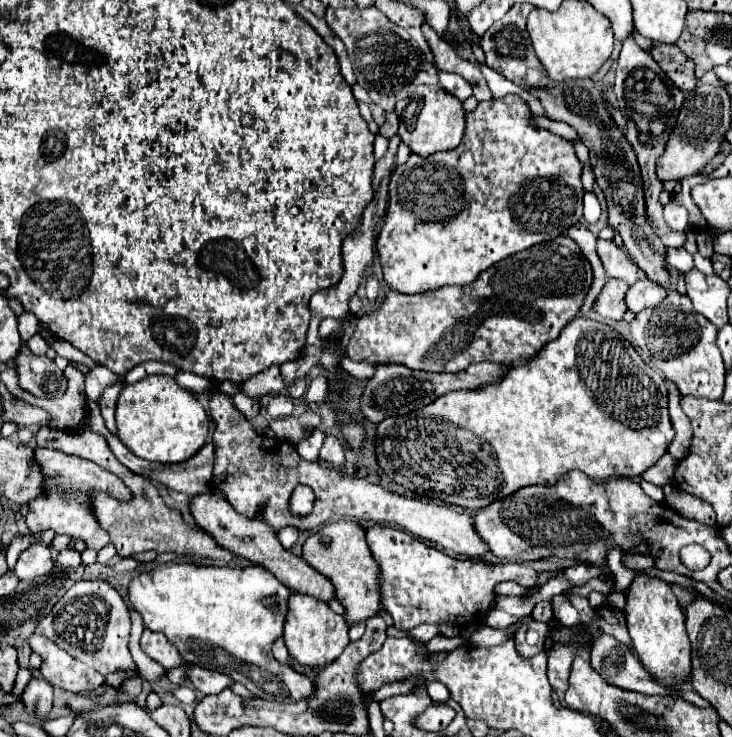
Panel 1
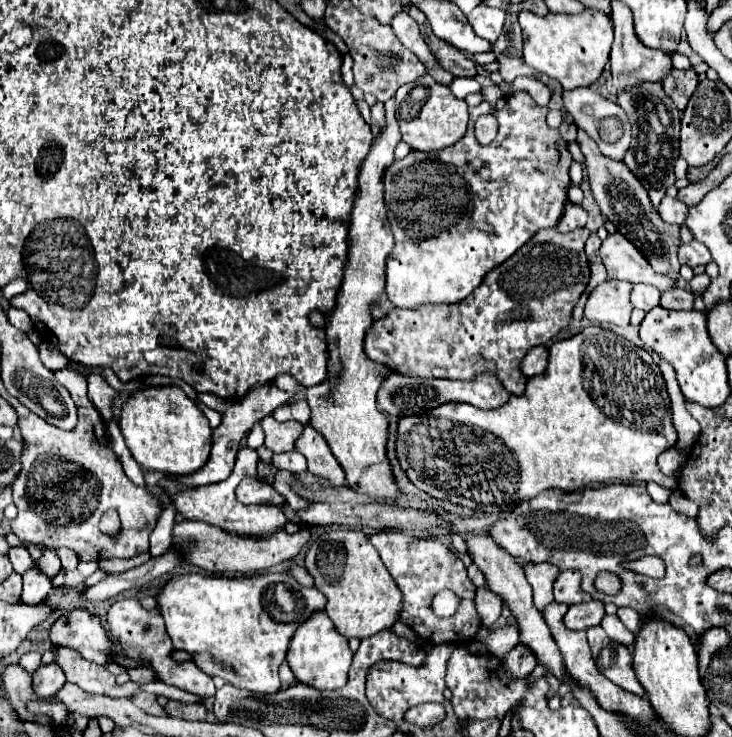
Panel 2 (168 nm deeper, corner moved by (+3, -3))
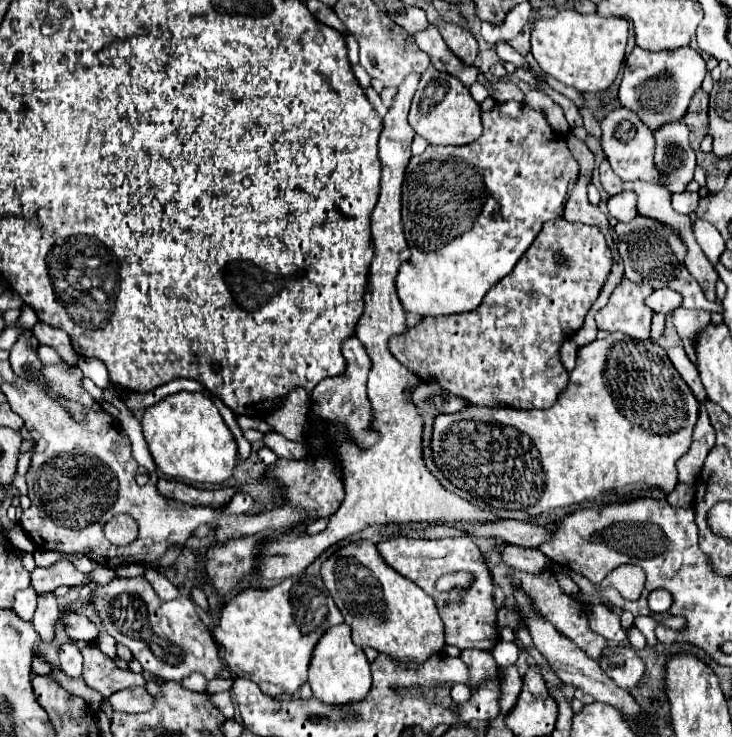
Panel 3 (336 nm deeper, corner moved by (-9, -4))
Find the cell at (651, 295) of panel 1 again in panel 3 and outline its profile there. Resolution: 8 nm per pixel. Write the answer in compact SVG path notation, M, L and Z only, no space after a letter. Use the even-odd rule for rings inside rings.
M664 287L664 289L656 289L648 299L646 299L648 307L652 307L652 311L656 313L672 313L674 309L678 309L682 305L682 295Z

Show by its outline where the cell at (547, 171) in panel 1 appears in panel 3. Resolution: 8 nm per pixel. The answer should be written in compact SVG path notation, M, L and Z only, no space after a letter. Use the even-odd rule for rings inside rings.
M508 101L482 113L482 125L484 131L476 141L464 147L428 145L422 155L414 155L408 163L402 189L402 223L412 257L400 265L396 293L410 313L436 317L474 311L490 287L512 271L520 255L532 245L542 223L562 215L568 191L578 179L578 163L542 113Z

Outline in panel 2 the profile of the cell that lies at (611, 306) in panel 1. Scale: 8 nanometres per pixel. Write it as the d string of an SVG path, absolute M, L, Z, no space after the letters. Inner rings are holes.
M606 280L590 292L584 316L594 324L628 326L632 314L630 290L632 284L628 282Z

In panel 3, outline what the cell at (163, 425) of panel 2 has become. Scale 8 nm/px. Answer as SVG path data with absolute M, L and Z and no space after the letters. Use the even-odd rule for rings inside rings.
M188 391L174 393L144 411L142 431L148 449L154 457L154 463L164 475L174 479L188 479L190 483L224 483L226 479L232 477L238 459L238 445L210 397L202 393L188 393Z

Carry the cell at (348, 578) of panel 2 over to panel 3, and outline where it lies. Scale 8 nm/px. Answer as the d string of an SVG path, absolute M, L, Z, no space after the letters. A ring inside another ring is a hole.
M360 539L338 549L322 565L320 575L350 625L352 641L358 647L372 647L394 659L414 659L416 663L424 663L444 649L444 623L434 599L416 583L392 571L372 541Z

